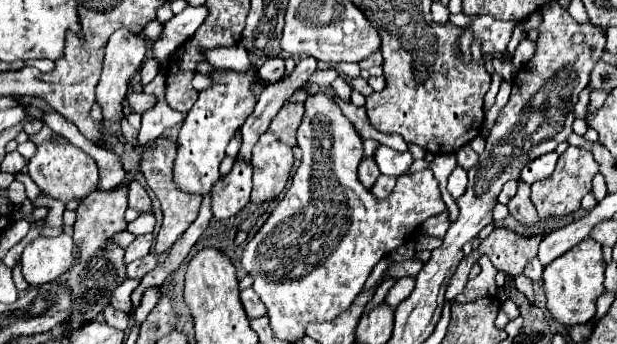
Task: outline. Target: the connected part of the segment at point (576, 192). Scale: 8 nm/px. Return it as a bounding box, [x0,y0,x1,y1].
[531,147,599,219]

